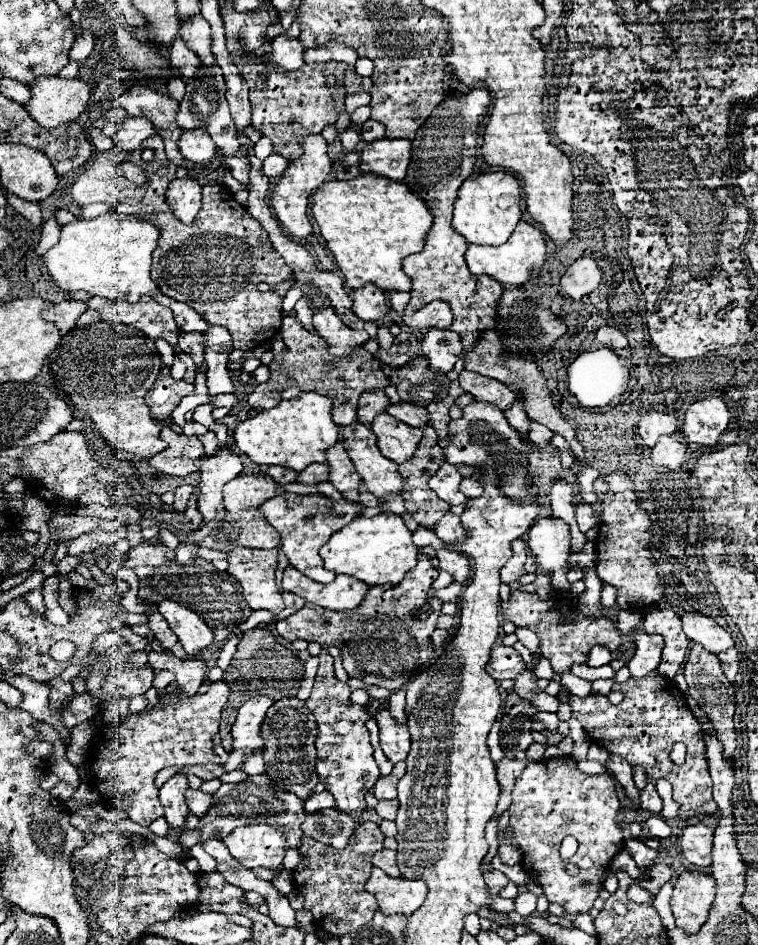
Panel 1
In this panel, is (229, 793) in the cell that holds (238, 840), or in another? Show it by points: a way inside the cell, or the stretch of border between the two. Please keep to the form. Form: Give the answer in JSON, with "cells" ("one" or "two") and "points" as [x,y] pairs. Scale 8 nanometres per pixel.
{"cells":"two","points":[[222,839],[227,838],[236,828],[266,823],[270,826],[275,826],[286,835],[285,851]]}

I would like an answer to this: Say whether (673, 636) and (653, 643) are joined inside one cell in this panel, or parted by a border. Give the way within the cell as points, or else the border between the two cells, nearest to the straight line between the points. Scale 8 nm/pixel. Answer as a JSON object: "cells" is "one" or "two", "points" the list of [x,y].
{"cells":"two","points":[[641,628],[647,634],[659,634],[664,638],[662,660],[657,671]]}

